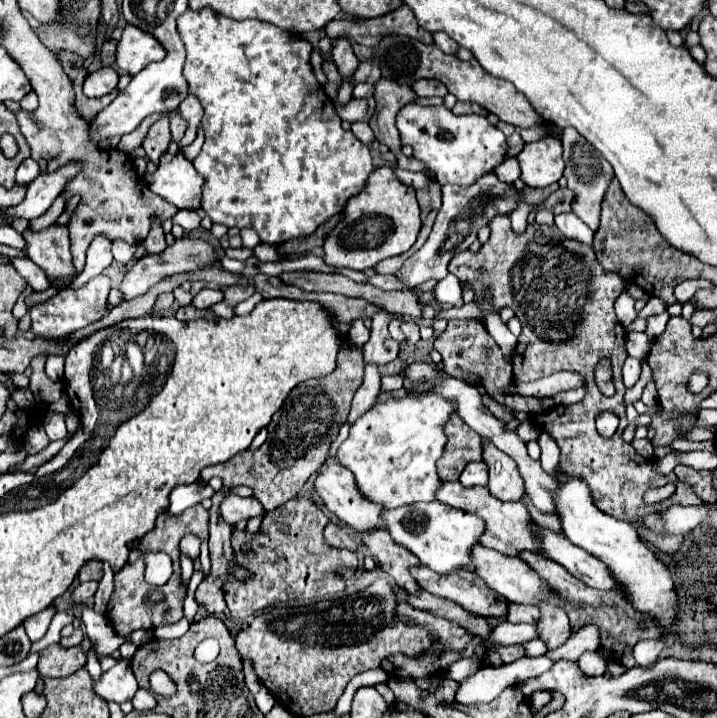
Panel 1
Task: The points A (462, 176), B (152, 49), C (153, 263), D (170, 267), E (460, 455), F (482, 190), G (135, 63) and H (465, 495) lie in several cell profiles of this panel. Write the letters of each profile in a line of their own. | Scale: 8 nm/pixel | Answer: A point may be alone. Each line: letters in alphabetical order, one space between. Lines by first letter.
A
B G
C D
E
F
H

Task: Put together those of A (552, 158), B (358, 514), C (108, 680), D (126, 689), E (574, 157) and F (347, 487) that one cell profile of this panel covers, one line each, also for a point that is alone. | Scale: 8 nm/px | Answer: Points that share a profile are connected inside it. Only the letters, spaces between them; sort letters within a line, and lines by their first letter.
A
B F
C D
E

